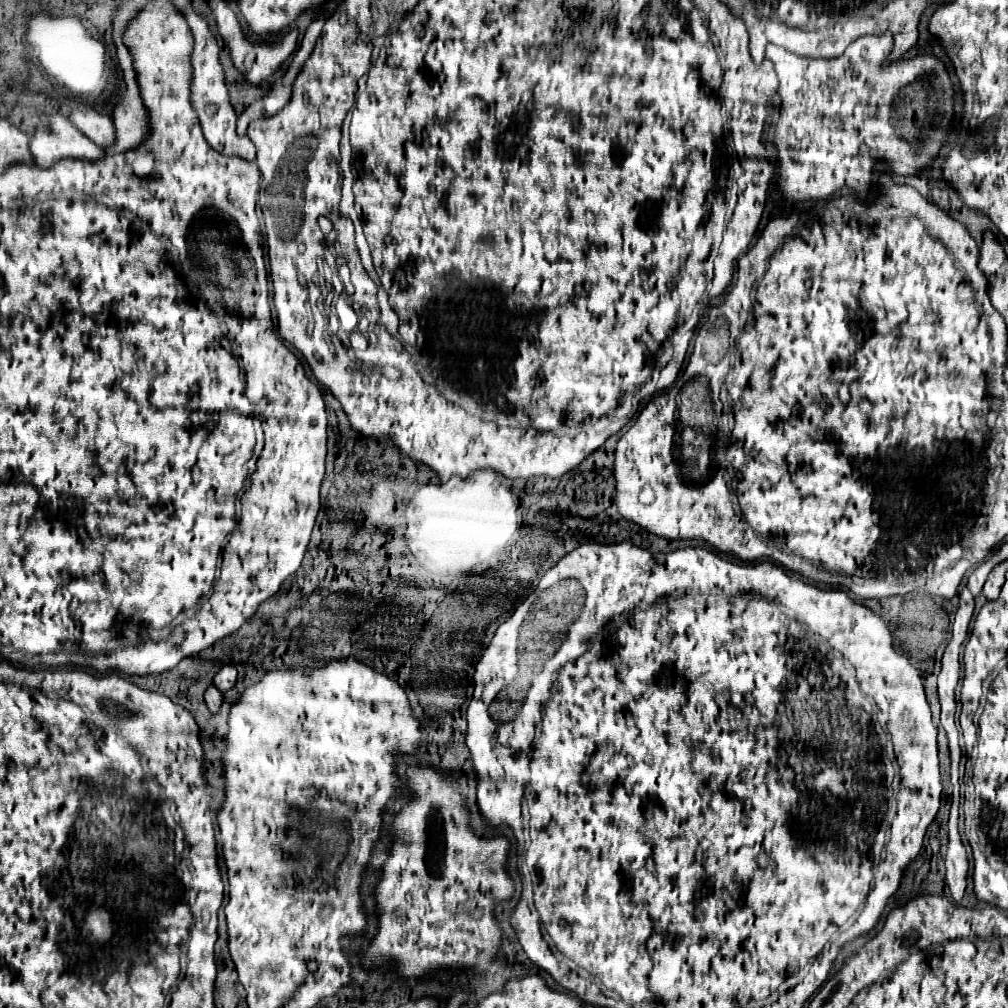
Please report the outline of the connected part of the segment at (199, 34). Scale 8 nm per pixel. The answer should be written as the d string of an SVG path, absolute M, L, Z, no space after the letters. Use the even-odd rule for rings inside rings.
M187 4L183 8L185 12L185 18L191 26L191 32L193 32L193 56L191 56L191 64L193 64L193 94L191 94L191 104L195 106L197 114L199 114L199 120L201 120L201 126L203 126L203 132L205 132L205 138L207 142L211 144L213 150L217 150L219 154L225 154L225 156L239 156L247 162L253 162L255 160L255 146L253 142L247 138L241 138L237 136L235 132L235 122L237 122L237 116L235 116L235 110L231 106L231 100L229 100L229 92L225 84L225 72L223 72L223 66L219 62L219 46L217 46L217 40L215 36L211 34L205 18L201 16L201 12L197 12L195 8L191 8L191 4Z

